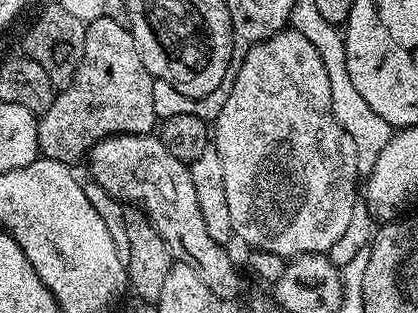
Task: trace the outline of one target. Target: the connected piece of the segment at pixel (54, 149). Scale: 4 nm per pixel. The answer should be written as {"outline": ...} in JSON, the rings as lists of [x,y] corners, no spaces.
{"outline":[[[101,16],[86,25],[84,54],[74,77],[38,116],[38,151],[43,157],[74,166],[102,139],[114,135],[151,135],[159,123],[154,109],[155,79],[144,66],[129,27],[112,16]]]}

